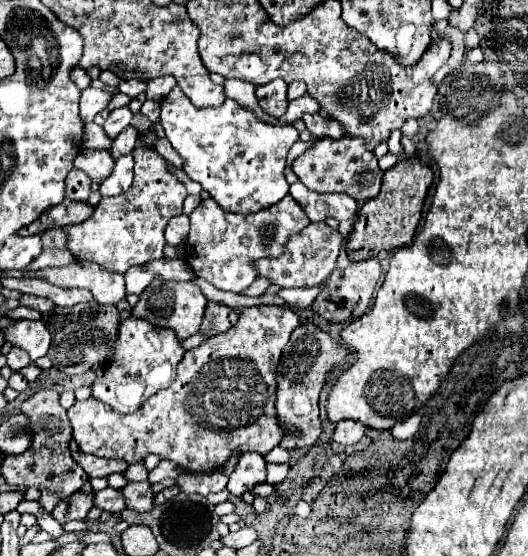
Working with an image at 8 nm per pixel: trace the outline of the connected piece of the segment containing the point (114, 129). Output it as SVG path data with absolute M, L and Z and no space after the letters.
M128 106L118 108L118 110L112 110L110 116L108 116L108 120L104 122L106 136L108 136L110 140L114 140L114 138L130 124L130 120L132 120L132 112L130 112Z

